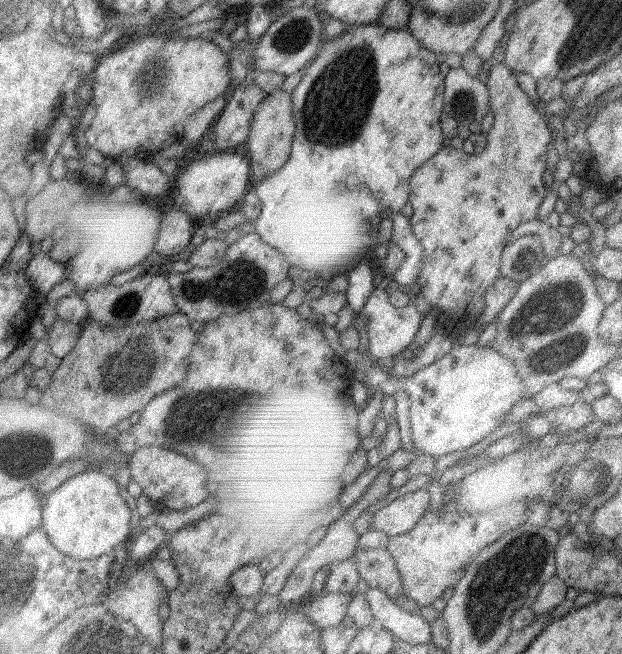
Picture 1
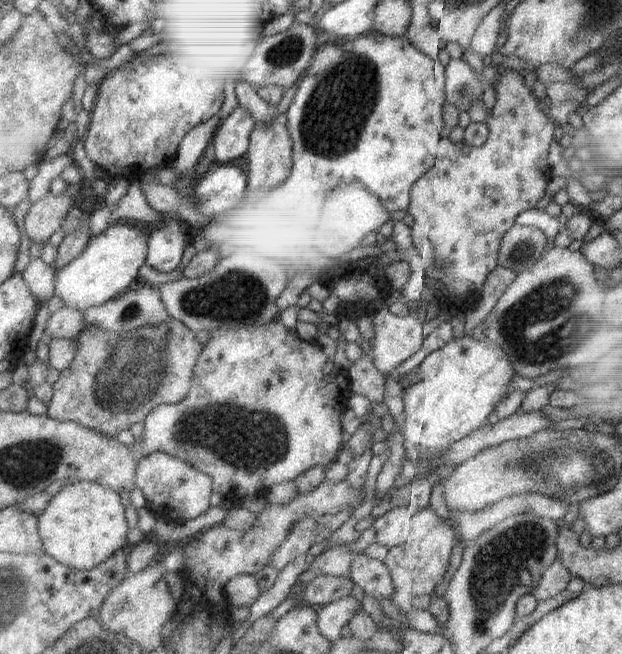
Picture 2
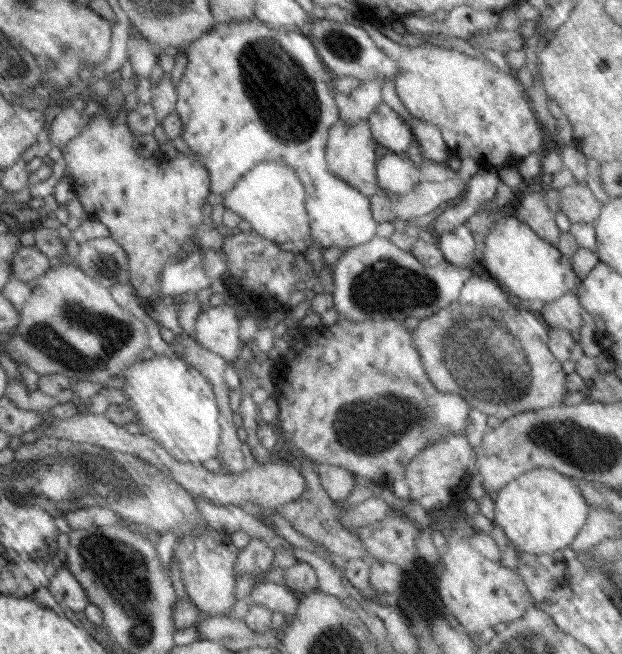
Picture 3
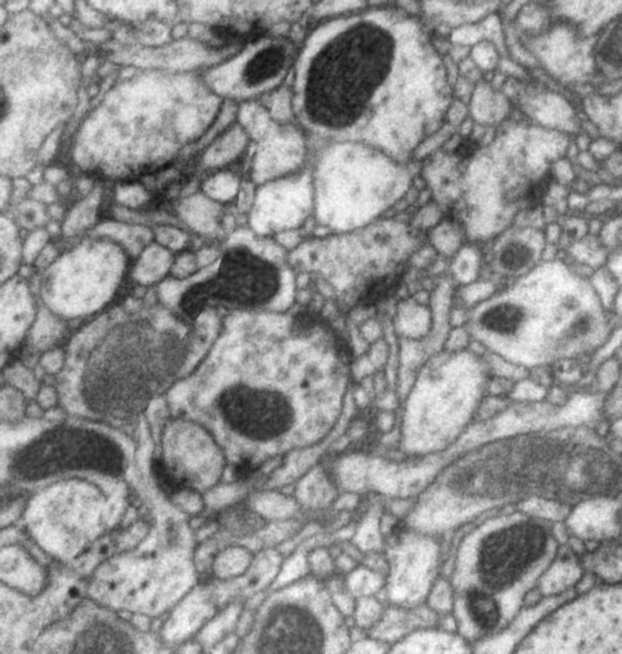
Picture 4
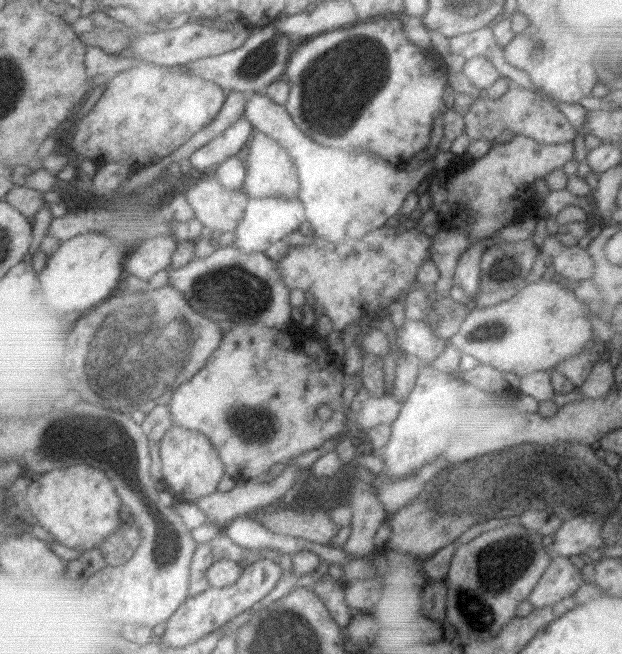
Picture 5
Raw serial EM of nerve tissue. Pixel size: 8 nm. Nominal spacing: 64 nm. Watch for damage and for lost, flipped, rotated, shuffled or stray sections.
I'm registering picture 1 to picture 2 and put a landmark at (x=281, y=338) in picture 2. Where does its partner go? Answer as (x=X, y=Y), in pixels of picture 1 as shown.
(x=282, y=327)

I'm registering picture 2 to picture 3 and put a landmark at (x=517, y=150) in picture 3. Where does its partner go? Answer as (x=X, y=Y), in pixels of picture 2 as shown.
(x=103, y=161)

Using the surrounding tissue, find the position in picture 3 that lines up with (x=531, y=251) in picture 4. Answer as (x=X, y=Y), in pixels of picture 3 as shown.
(x=95, y=263)

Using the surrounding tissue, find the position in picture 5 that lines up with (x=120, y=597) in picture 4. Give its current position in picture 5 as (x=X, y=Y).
(x=115, y=609)

